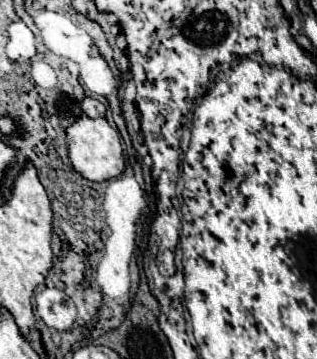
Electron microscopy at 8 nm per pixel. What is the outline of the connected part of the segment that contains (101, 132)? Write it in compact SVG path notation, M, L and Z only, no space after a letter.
M81 116L73 126L67 128L67 148L73 168L93 182L103 182L125 172L123 146L117 128L113 128L105 118Z

